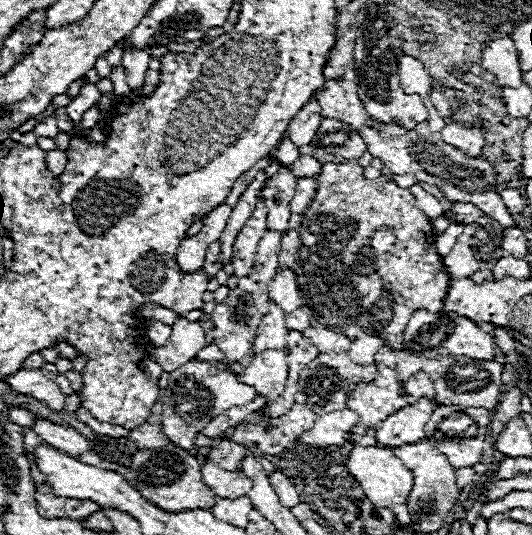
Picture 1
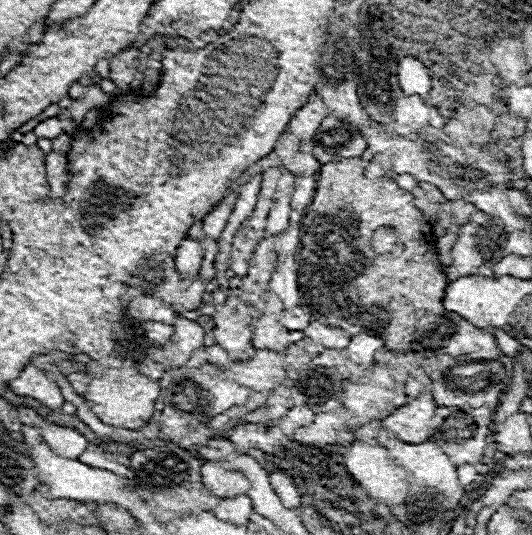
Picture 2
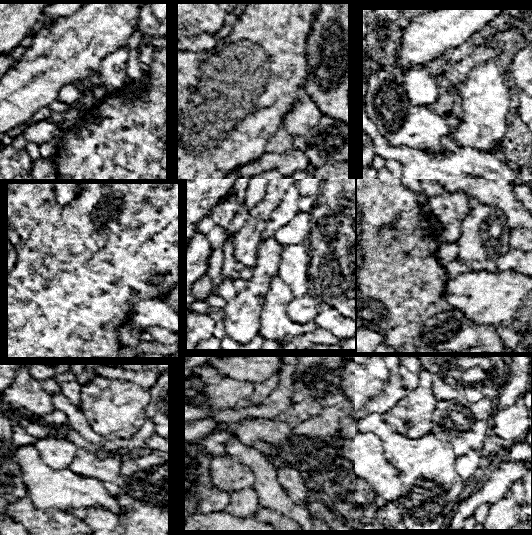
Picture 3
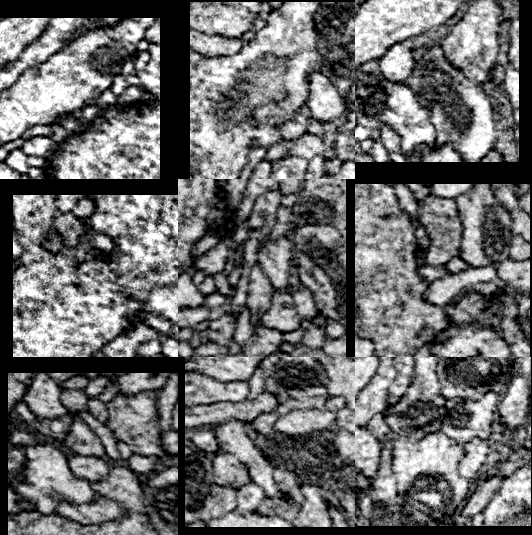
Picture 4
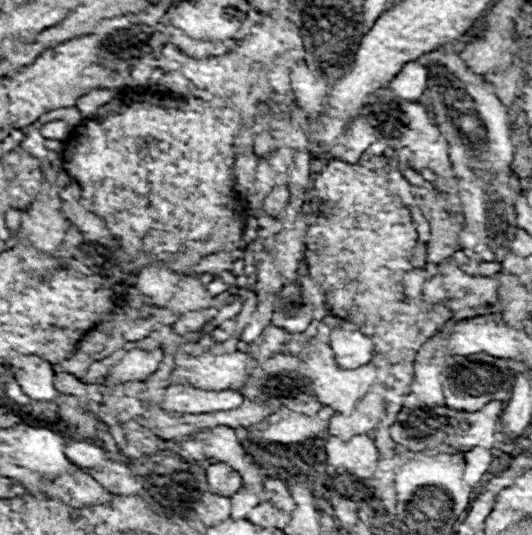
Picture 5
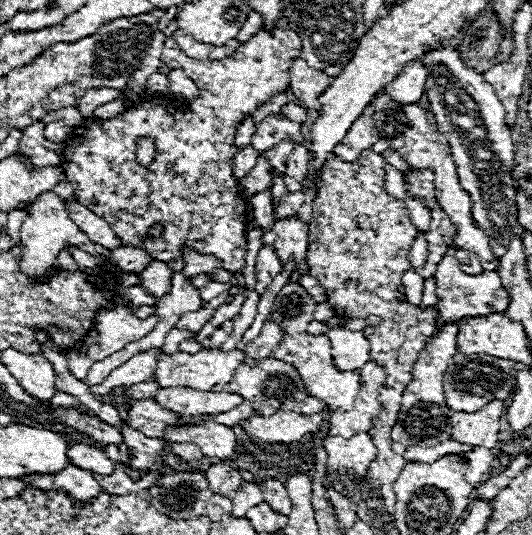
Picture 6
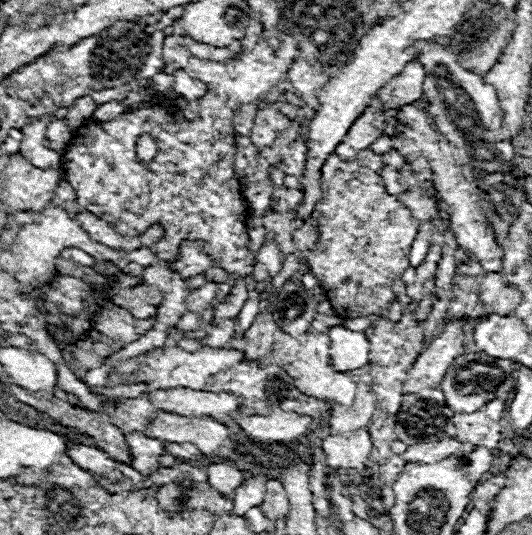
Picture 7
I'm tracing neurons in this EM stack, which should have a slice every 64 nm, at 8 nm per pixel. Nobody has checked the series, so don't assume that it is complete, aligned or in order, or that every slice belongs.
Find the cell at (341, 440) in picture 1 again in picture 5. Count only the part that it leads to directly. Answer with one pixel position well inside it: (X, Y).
(292, 429)

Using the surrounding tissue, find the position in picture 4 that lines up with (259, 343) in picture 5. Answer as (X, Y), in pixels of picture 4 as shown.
(250, 344)

